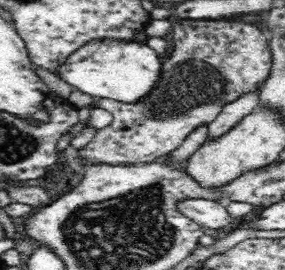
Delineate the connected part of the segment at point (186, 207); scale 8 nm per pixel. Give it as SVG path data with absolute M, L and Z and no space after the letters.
M183 199L179 204L179 211L202 228L213 230L223 229L233 224L230 213L226 210L226 203L210 201L210 199Z

